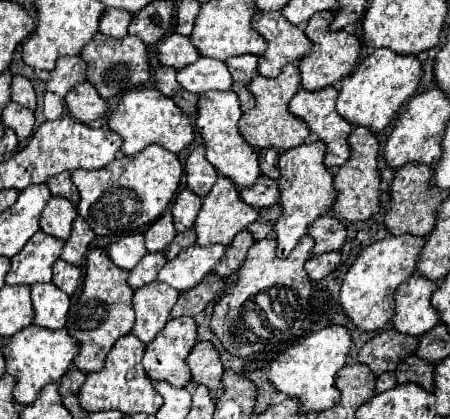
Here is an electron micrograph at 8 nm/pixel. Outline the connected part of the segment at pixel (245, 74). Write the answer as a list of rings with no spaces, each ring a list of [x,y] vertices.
[[[239,55],[239,57],[231,57],[225,61],[233,77],[233,91],[237,93],[243,111],[249,111],[251,107],[255,107],[255,99],[247,91],[247,85],[257,73],[257,61],[259,61],[257,55]]]

